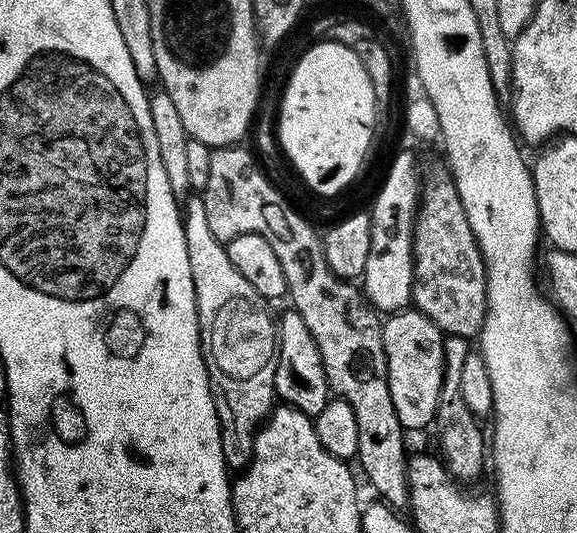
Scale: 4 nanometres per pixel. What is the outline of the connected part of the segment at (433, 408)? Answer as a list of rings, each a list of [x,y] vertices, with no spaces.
[[[407,307],[391,313],[383,320],[382,338],[384,339],[384,355],[388,363],[388,391],[392,391],[392,407],[396,407],[396,415],[400,419],[403,430],[422,429],[438,416],[438,400],[442,390],[442,381],[446,377],[446,352],[442,346],[444,334],[441,329],[428,319],[420,310]]]

